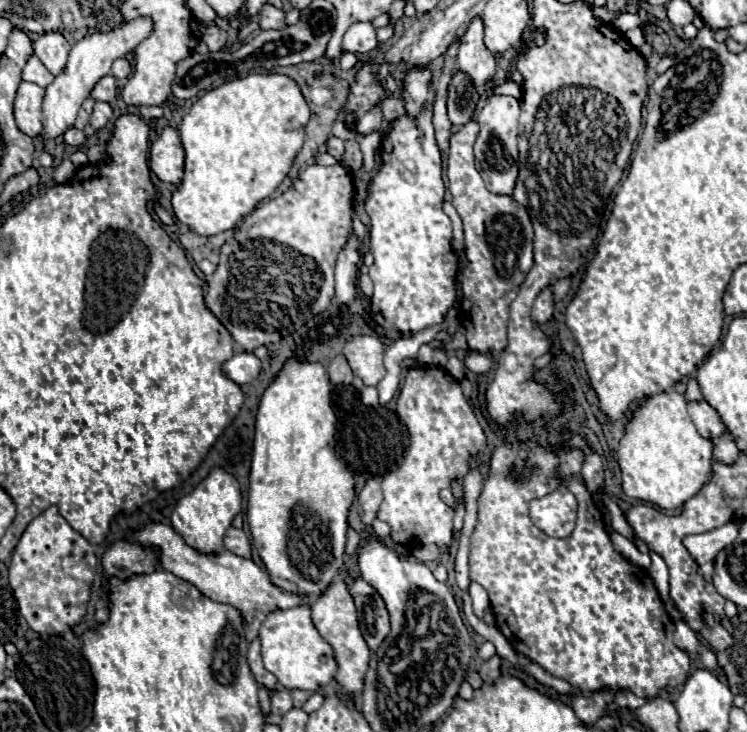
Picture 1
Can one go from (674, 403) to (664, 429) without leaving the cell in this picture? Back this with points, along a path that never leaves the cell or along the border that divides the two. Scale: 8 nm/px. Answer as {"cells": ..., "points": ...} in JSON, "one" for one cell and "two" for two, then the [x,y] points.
{"cells":"one","points":[[667,415]]}

